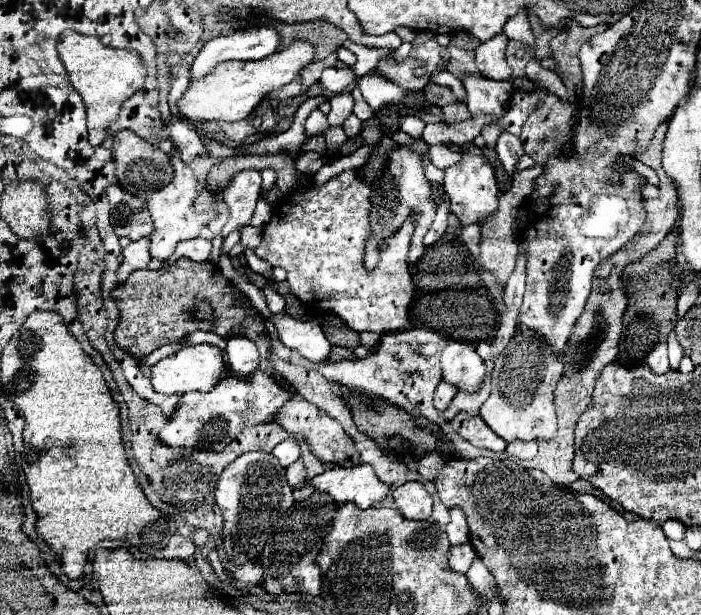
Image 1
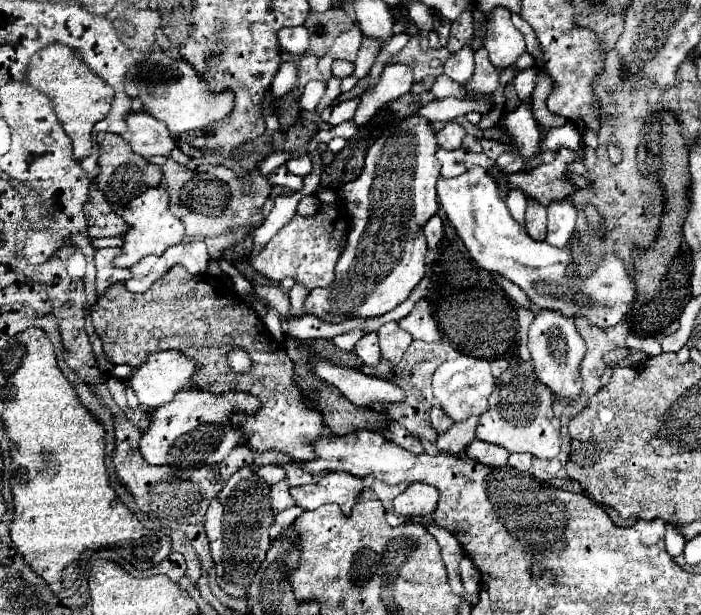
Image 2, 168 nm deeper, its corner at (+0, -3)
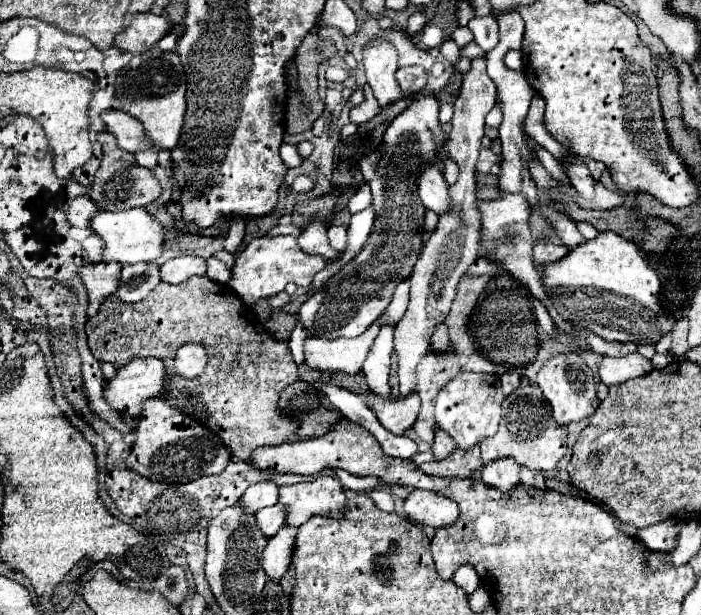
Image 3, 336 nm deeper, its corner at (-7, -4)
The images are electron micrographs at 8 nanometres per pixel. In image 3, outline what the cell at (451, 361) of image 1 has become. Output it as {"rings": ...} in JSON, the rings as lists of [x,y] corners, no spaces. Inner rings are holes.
{"rings":[[[460,371],[452,377],[436,397],[436,423],[456,441],[456,447],[468,449],[474,443],[480,443],[484,437],[494,435],[500,423],[500,405],[504,393],[500,389],[500,379],[494,373],[474,373]]]}

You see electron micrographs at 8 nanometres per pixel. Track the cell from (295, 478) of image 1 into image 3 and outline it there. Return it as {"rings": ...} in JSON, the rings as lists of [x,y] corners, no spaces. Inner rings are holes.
{"rings":[[[276,503],[272,507],[266,507],[264,511],[258,511],[256,523],[266,537],[274,537],[276,531],[284,525],[284,507],[280,507],[280,503]]]}

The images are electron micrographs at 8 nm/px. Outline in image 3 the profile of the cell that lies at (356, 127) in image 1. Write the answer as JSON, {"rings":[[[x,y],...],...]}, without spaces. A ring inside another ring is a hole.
{"rings":[[[364,86],[365,101],[362,105],[354,107],[350,112],[350,122],[360,125],[374,118],[381,110],[378,101],[374,97],[371,87]]]}

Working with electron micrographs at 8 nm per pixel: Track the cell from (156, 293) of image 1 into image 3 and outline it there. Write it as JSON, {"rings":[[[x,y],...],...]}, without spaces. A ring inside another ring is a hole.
{"rings":[[[190,277],[178,285],[160,281],[158,287],[140,303],[124,303],[116,299],[116,295],[104,299],[100,311],[86,323],[88,345],[98,361],[108,361],[116,368],[125,366],[136,357],[160,357],[168,371],[166,399],[172,403],[172,407],[180,407],[188,415],[202,421],[224,441],[234,457],[248,461],[254,449],[264,445],[280,445],[296,437],[300,425],[278,409],[278,399],[280,391],[286,385],[296,383],[300,377],[288,343],[280,343],[266,333],[256,321],[256,315],[244,309],[252,307],[244,305],[240,295],[236,295],[236,291],[232,291],[228,285],[210,281],[208,277]],[[186,343],[200,343],[208,353],[204,373],[194,379],[186,379],[174,369],[174,355]]]}

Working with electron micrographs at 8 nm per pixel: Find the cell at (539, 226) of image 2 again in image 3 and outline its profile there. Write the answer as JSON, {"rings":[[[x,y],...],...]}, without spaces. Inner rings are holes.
{"rings":[[[538,241],[534,245],[534,263],[536,265],[544,265],[544,263],[550,263],[550,261],[558,261],[558,259],[564,257],[564,253],[568,253],[568,249],[564,245]]]}

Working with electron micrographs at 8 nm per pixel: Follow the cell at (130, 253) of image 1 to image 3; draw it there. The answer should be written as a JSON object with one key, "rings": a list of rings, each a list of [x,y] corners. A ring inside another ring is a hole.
{"rings":[[[104,261],[88,263],[78,271],[88,289],[88,317],[94,317],[98,313],[102,299],[116,293],[116,287],[120,287],[120,271],[122,265]]]}

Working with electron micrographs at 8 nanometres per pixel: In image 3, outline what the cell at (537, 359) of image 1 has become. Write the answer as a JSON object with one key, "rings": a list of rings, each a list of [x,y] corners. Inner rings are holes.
{"rings":[[[520,385],[502,403],[502,421],[494,437],[482,441],[482,461],[494,461],[500,457],[514,457],[520,465],[528,469],[554,469],[558,461],[566,455],[566,427],[560,427],[552,419],[552,407],[544,399],[538,385]]]}

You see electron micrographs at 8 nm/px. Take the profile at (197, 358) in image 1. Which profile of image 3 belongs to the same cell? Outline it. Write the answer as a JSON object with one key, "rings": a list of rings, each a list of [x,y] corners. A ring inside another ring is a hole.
{"rings":[[[156,357],[132,359],[126,367],[118,369],[116,377],[106,385],[106,399],[112,409],[122,415],[138,417],[140,407],[152,397],[162,395],[166,387],[166,367]]]}

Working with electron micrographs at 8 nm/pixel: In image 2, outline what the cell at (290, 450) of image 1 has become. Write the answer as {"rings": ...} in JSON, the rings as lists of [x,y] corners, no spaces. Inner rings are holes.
{"rings":[[[263,466],[257,470],[257,476],[267,484],[267,486],[273,486],[277,482],[281,482],[285,478],[285,470],[279,468],[279,466]]]}

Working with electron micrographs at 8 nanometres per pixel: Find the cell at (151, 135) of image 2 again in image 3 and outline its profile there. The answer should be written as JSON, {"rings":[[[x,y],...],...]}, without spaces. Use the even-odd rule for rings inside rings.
{"rings":[[[108,111],[102,115],[102,119],[124,151],[128,153],[138,153],[146,149],[158,151],[158,147],[152,147],[152,143],[144,139],[144,127],[140,127],[140,121],[132,119],[132,115],[124,115],[124,111]]]}

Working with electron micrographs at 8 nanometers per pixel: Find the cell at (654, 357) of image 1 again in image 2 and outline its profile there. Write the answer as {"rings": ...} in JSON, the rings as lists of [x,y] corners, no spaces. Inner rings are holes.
{"rings":[[[635,334],[627,336],[627,348],[637,348],[637,350],[645,352],[647,356],[661,354],[661,344],[657,338],[637,338],[635,340]]]}

